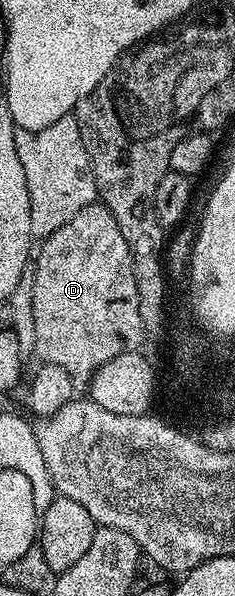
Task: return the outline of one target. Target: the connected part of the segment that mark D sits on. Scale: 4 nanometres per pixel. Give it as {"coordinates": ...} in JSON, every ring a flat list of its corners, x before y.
{"coordinates":[[99,201,81,209,71,220,42,240,40,247,43,248,40,251,38,248,33,259,35,268,35,276,33,277,33,333,35,334,35,345,33,351,34,354,40,355,38,358,42,362,59,365,61,369,65,369,65,373,69,373,69,377,74,379,76,384,83,385,94,377,95,371,101,369,101,365,105,365,105,361,113,361,113,357,117,357,121,353,136,350,140,346,138,343,145,339,143,322,141,321,141,305,137,297,137,277,133,269,131,250,129,245,125,245,125,236,122,235,117,221,113,221,113,213,109,213,109,209]]}

